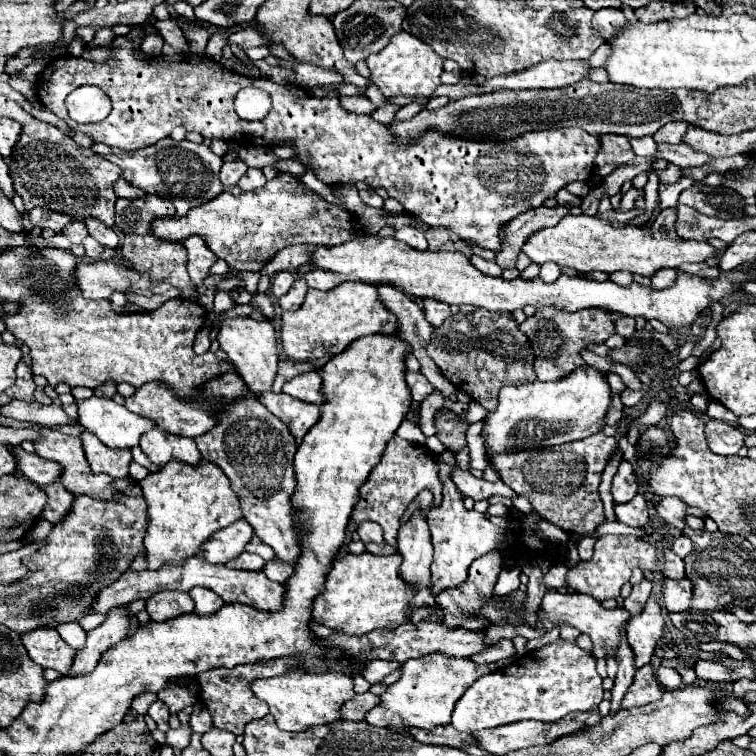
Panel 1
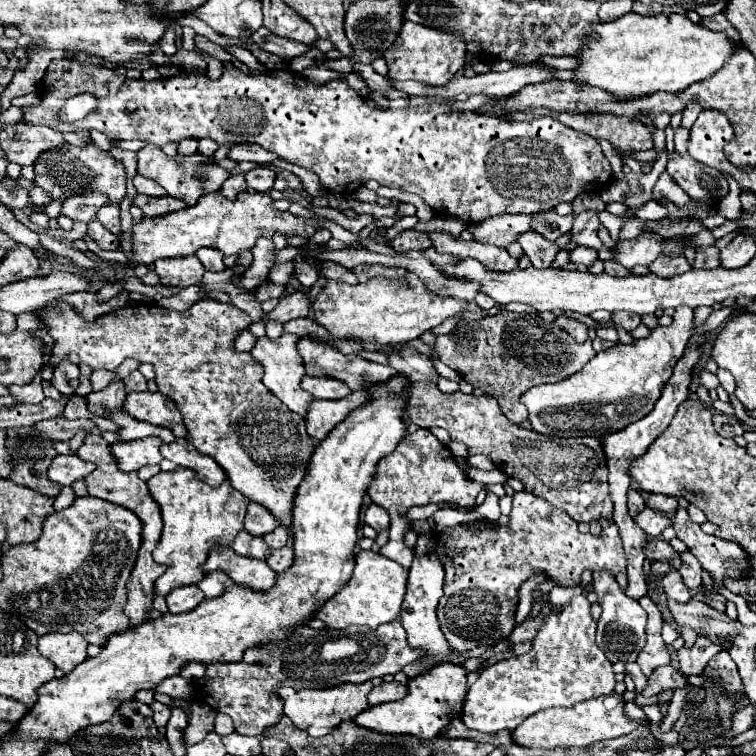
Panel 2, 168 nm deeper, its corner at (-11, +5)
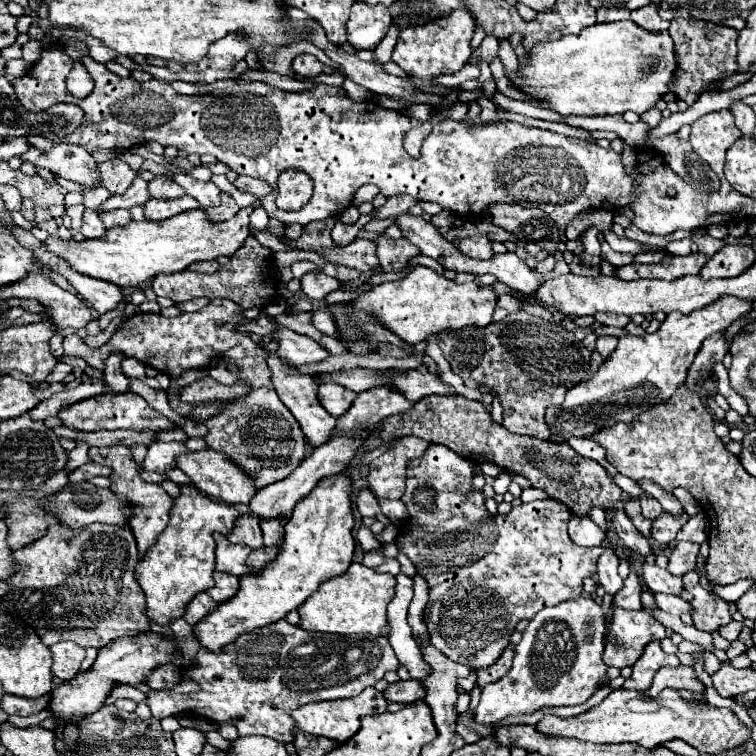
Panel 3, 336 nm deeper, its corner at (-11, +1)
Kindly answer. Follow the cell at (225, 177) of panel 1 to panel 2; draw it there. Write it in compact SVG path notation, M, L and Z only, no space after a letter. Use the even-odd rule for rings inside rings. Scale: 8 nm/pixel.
M233 175L233 177L229 177L229 179L223 183L221 195L225 195L227 199L237 199L237 195L239 195L241 191L245 191L245 189L247 189L247 183L245 183L243 175Z

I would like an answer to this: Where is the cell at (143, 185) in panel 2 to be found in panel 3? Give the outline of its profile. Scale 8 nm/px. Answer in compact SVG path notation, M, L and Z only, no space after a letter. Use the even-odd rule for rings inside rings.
M159 175L153 181L149 181L147 191L155 199L175 199L175 197L181 197L185 193L179 185L175 185L175 181L167 179L165 175Z

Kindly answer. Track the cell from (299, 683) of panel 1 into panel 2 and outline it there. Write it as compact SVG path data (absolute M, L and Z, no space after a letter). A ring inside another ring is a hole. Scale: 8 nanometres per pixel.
M367 681L363 685L341 685L341 687L329 687L329 689L315 689L315 691L293 691L291 687L281 687L279 695L283 699L283 709L285 715L293 721L293 725L297 729L307 731L311 737L323 737L327 735L331 729L335 729L339 723L343 721L351 721L355 719L361 711L365 711L369 707L367 703L367 695L373 689L373 683Z

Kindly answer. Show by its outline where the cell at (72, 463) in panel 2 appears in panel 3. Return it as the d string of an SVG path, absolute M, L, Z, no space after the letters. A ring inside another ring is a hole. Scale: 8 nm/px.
M91 461L77 467L75 471L69 473L69 483L77 483L77 481L87 481L91 477L103 476L108 477L111 474L111 469L107 469L107 466L97 465Z

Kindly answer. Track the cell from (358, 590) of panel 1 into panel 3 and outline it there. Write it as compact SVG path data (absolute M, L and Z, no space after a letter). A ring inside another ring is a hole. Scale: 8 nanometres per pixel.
M353 563L347 575L339 579L329 579L307 599L297 611L301 615L301 627L307 631L337 633L337 635L381 635L381 629L387 625L387 603L395 597L395 577L389 573L377 573L363 563Z

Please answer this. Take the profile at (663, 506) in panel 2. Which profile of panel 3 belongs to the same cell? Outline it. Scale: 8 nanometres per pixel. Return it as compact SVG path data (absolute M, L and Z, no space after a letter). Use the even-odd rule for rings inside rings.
M643 495L641 499L641 509L643 509L643 517L647 519L657 519L661 513L663 513L663 507L659 505L659 501L655 497L649 497L649 495Z

